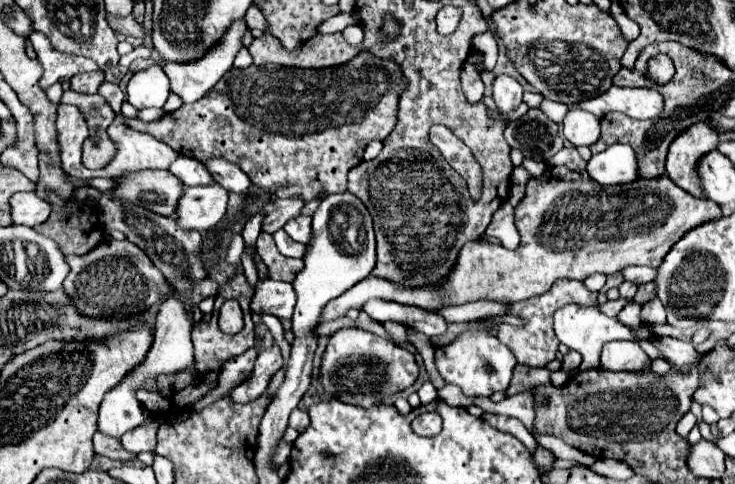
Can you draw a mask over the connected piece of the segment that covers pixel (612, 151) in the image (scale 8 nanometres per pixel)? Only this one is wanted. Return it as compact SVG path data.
M612 145L588 161L588 175L600 185L622 185L638 179L636 153L628 145Z

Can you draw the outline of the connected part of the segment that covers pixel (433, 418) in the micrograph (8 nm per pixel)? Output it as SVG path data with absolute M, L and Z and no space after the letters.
M430 411L430 413L422 413L422 415L418 415L414 421L412 421L412 429L414 429L414 433L416 435L437 435L442 428L442 417L438 415L438 413L434 413L434 411Z

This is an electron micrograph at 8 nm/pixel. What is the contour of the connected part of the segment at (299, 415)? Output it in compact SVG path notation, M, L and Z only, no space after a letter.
M296 409L296 411L292 411L292 415L290 415L290 423L288 423L288 425L290 425L290 427L294 427L298 433L302 433L302 431L306 431L308 423L310 423L308 413L306 413L306 411Z

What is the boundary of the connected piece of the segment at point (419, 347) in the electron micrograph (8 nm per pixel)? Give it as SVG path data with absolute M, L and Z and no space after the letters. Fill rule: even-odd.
M406 327L406 331L408 331L408 343L412 343L416 347L416 351L422 355L422 359L434 359L434 347L430 345L430 339L412 327Z

